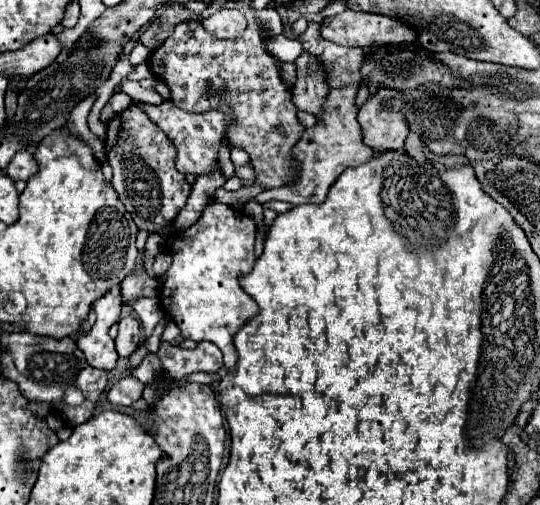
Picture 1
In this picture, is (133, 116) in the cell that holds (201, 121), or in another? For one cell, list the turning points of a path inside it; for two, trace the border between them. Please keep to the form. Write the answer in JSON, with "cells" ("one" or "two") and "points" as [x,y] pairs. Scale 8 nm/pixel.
{"cells":"two","points":[[136,102],[147,113],[148,119],[161,130],[162,135],[165,135],[173,143],[173,146],[176,148],[176,169],[185,175]]}

